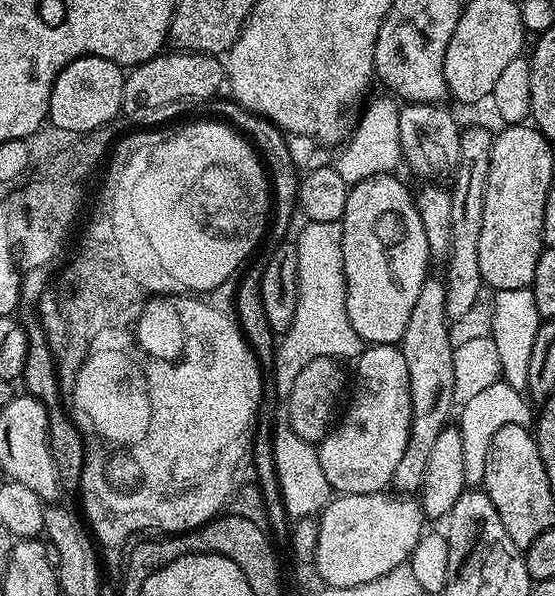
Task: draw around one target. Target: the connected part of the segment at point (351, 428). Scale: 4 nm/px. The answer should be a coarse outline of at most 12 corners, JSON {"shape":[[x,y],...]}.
{"shape":[[355,360],[349,412],[317,447],[342,495],[384,492],[407,449],[407,361]]}

